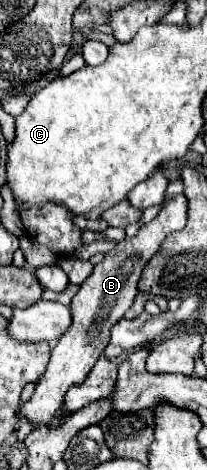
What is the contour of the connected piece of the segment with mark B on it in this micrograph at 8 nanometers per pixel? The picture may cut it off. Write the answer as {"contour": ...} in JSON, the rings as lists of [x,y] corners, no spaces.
{"contour":[[[182,194],[172,198],[160,210],[156,220],[142,226],[134,238],[124,238],[122,242],[118,242],[116,248],[108,252],[100,264],[94,266],[94,272],[80,284],[78,294],[72,298],[72,324],[58,338],[58,344],[52,348],[48,368],[38,380],[34,394],[28,402],[22,402],[20,418],[30,420],[34,426],[56,428],[64,422],[66,416],[70,416],[70,412],[64,408],[64,396],[68,388],[80,386],[86,380],[92,366],[96,364],[96,360],[102,356],[104,348],[110,342],[110,328],[124,316],[124,312],[132,306],[138,294],[136,286],[146,266],[146,260],[150,260],[158,252],[160,244],[168,234],[182,230],[186,226],[186,210],[188,206]]]}

